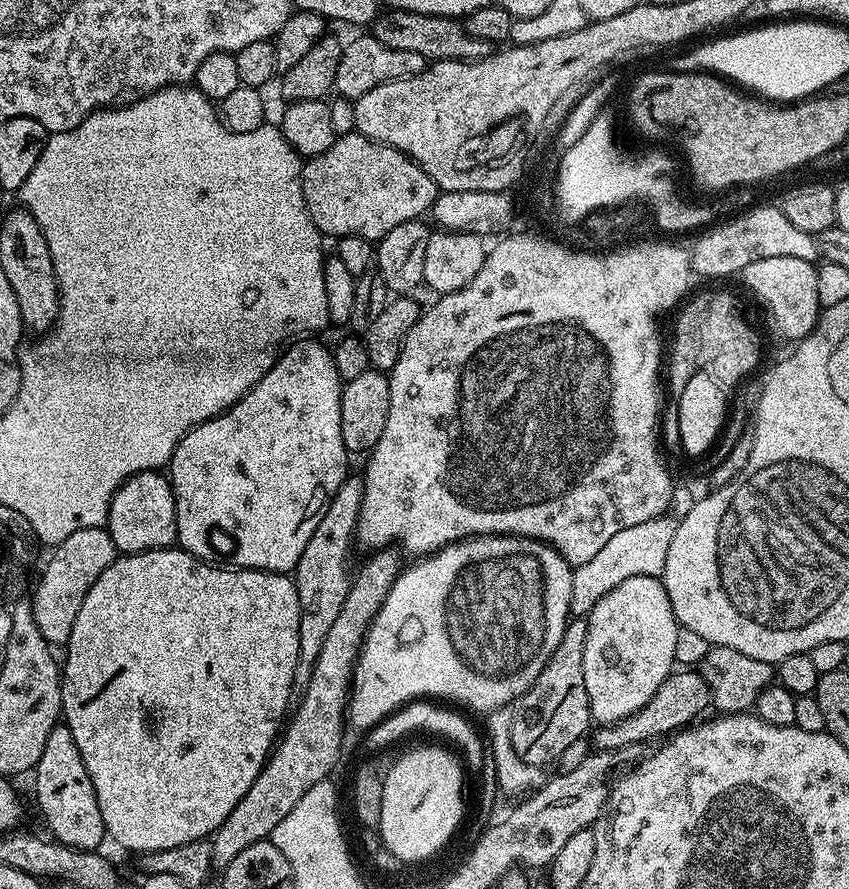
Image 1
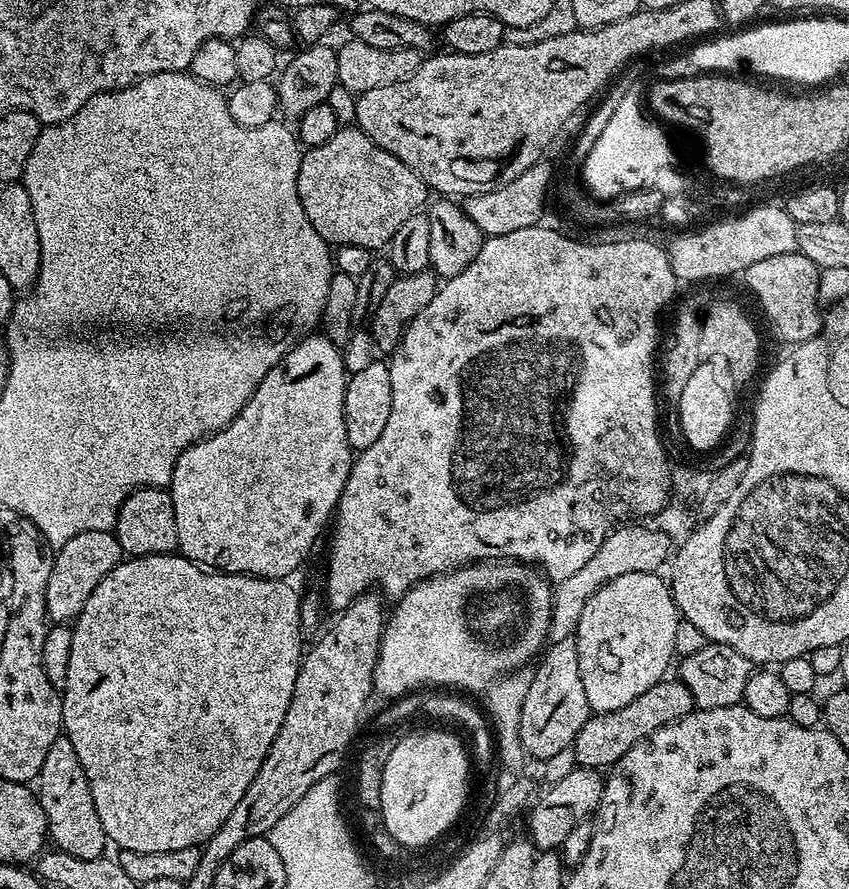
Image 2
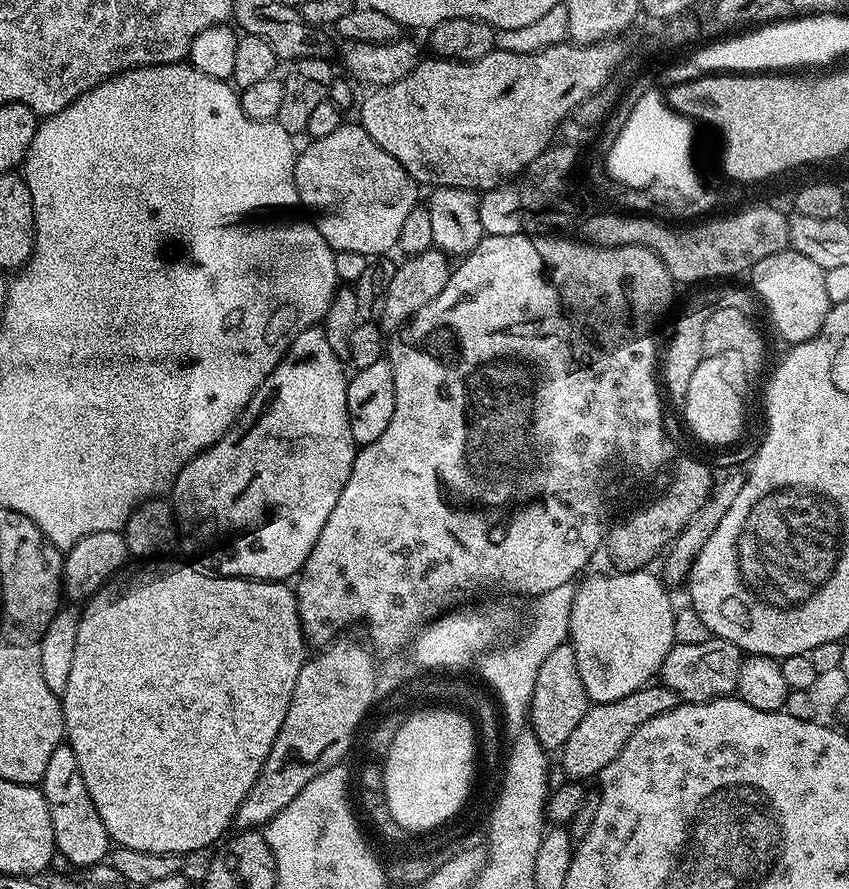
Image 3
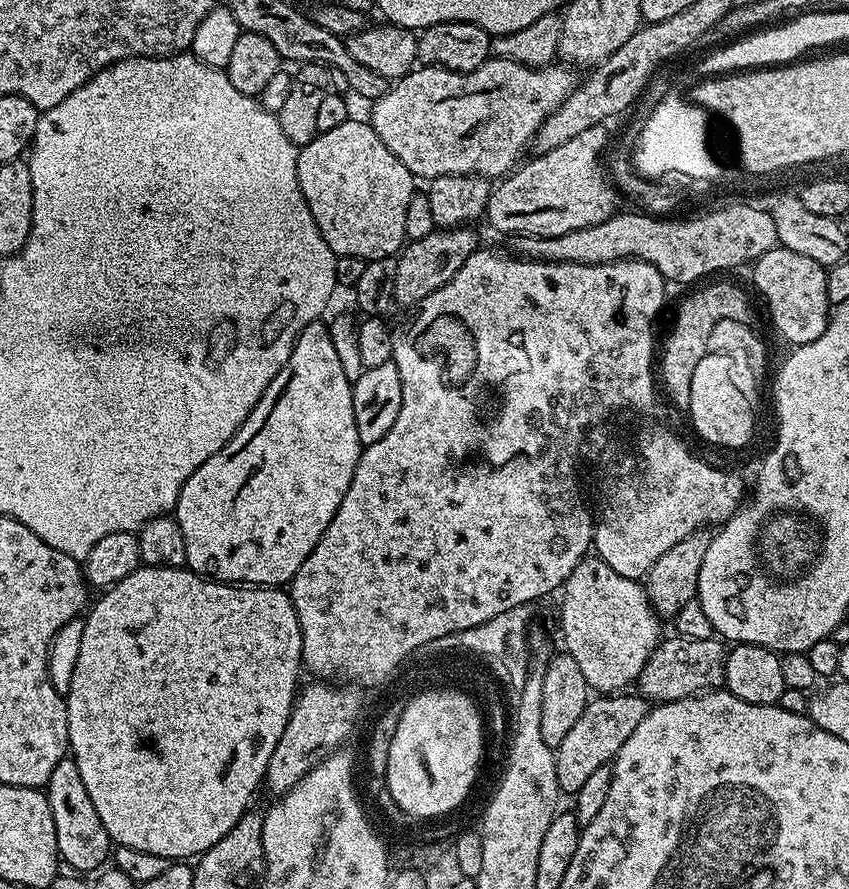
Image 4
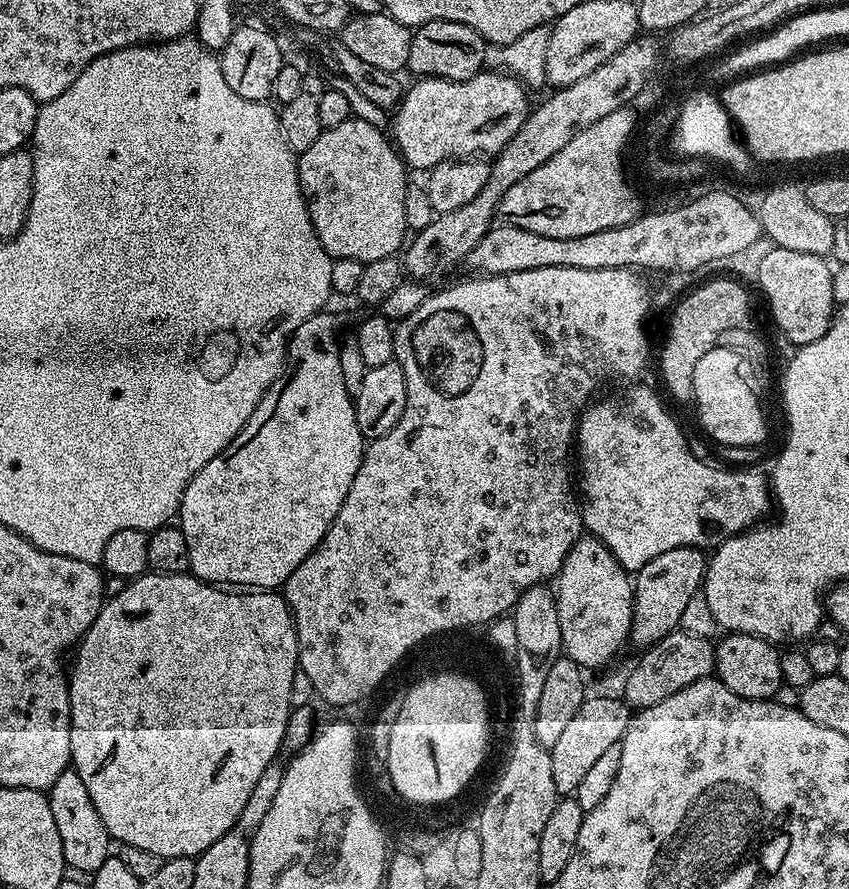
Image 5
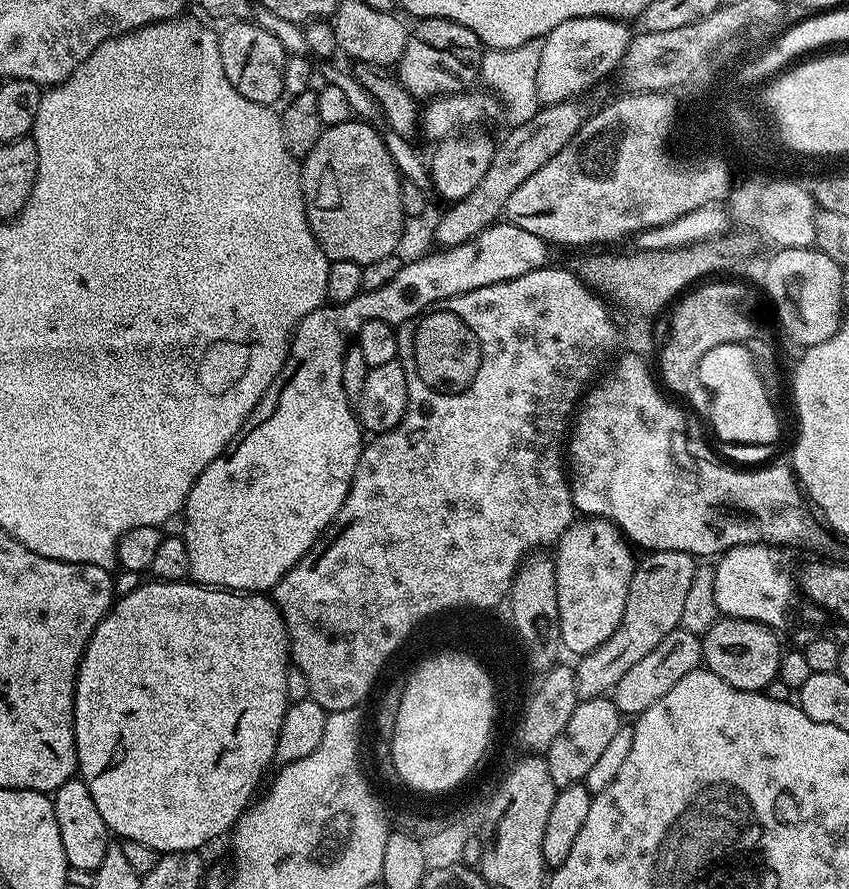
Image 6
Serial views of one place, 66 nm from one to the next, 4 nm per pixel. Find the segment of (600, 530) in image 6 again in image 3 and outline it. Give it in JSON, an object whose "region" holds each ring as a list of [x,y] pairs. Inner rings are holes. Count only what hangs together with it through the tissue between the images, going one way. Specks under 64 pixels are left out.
{"region":[[[648,574],[616,575],[620,576],[581,579],[574,594],[574,606],[570,610],[568,640],[574,650],[574,658],[578,658],[578,674],[582,674],[582,686],[592,704],[618,702],[618,698],[626,698],[645,687],[659,673],[666,654],[676,643],[674,603],[668,597],[669,589],[661,577],[644,576]]]}

